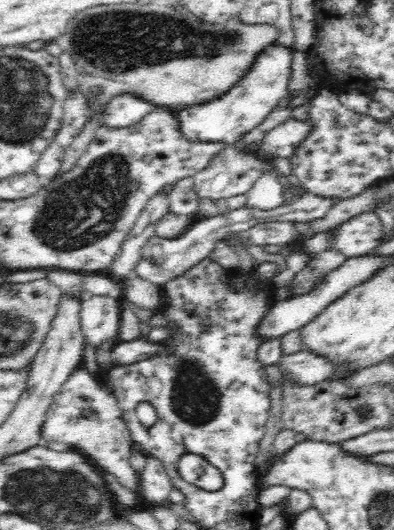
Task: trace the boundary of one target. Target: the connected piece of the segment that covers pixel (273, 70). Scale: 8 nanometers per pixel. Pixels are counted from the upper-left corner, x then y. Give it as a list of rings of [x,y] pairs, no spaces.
[[[282,45],[267,47],[251,67],[251,71],[231,87],[226,95],[197,106],[175,109],[179,119],[179,132],[193,143],[235,144],[243,135],[258,127],[279,101],[287,95],[287,86],[292,72],[292,53]]]

